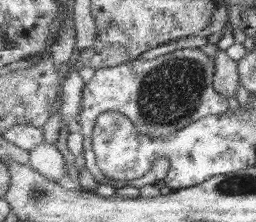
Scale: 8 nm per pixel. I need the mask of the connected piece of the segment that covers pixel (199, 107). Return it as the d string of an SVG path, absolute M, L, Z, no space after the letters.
M182 48L153 59L135 59L111 68L100 68L82 89L82 109L80 111L79 130L84 135L84 147L87 169L98 183L107 183L114 188L134 185L157 185L166 180L172 163L168 157L156 159L144 177L136 180L116 181L108 177L99 166L93 150L93 135L96 120L100 115L120 111L136 124L140 134L150 137L168 136L198 121L203 117L222 115L231 109L229 98L224 97L214 87L215 59L199 48Z

